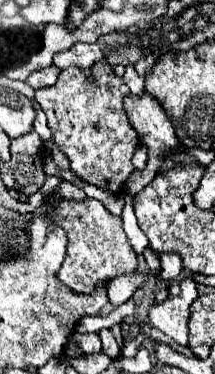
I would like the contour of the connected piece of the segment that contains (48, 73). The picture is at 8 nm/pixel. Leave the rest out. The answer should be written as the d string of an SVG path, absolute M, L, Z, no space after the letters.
M50 65L50 67L42 69L42 71L32 73L32 75L28 77L28 83L32 85L32 89L48 87L48 85L54 85L54 83L56 83L56 79L58 79L58 75L60 75L60 73L62 73L62 71L60 71L56 65Z

